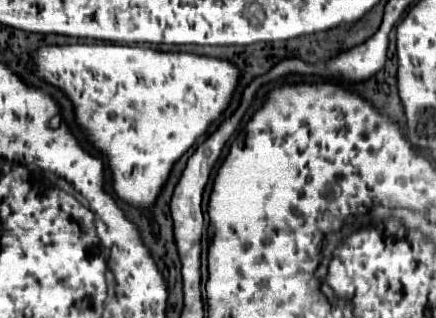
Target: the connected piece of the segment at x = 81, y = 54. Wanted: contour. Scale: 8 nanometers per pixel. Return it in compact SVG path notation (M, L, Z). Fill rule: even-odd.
M69 44L69 46L45 46L45 48L39 48L33 58L31 58L31 68L37 70L37 74L59 86L73 102L75 106L75 116L77 116L77 122L79 126L83 128L83 132L89 136L89 140L93 142L95 148L99 148L107 158L109 158L109 168L113 170L113 188L115 188L115 194L123 200L123 202L129 202L137 208L151 208L161 186L167 182L167 176L175 164L177 158L181 158L185 154L185 150L189 150L195 140L209 128L209 124L225 112L225 108L229 106L231 102L231 96L237 88L237 78L239 78L239 70L237 66L233 66L231 62L227 60L217 60L217 58L207 58L207 56L195 56L195 54L183 54L183 52L175 52L175 54L167 54L167 52L155 52L155 50L149 50L149 48L131 48L131 46L117 46L117 44ZM145 160L151 160L151 174L139 174L139 168L143 170L145 166Z

